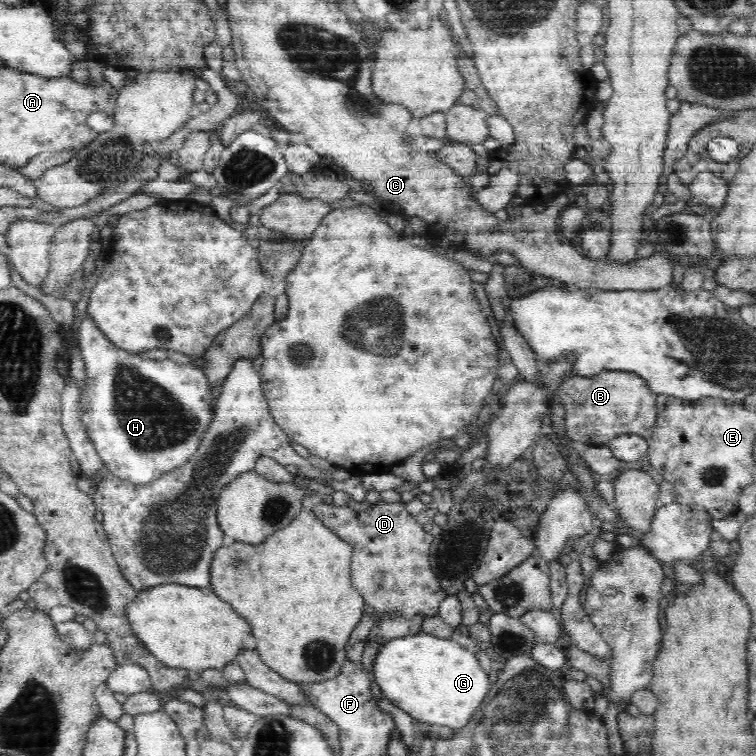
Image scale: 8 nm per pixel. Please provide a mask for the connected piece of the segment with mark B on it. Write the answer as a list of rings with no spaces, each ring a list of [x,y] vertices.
[[[604,370],[590,377],[583,375],[571,375],[564,380],[562,386],[558,388],[558,396],[562,409],[565,410],[564,426],[566,435],[572,440],[592,444],[594,446],[607,445],[612,438],[620,434],[637,434],[644,439],[652,436],[652,428],[656,426],[656,396],[645,384],[642,377],[634,373],[624,371]]]

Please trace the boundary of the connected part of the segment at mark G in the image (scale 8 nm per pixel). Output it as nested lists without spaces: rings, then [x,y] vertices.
[[[425,632],[395,638],[383,643],[373,663],[373,678],[390,702],[407,712],[416,723],[427,722],[450,728],[462,729],[468,724],[476,709],[484,702],[486,694],[491,689],[488,676],[480,668],[476,655],[464,650],[454,640],[444,640],[437,635]]]

